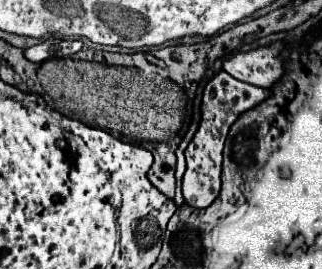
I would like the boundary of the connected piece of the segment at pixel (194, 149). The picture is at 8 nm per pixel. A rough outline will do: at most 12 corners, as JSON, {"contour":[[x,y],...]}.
{"contour":[[225,71],[203,89],[185,149],[183,199],[205,209],[221,187],[221,151],[241,113],[269,97]]}

